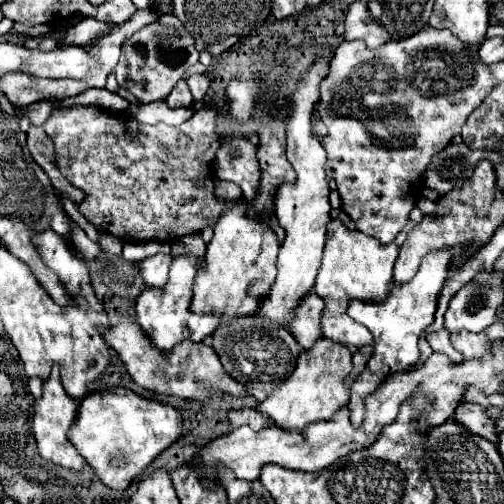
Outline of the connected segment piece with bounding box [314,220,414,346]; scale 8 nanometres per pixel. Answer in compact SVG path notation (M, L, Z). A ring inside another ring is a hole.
M340 220L328 222L326 232L326 246L322 254L320 272L316 276L314 292L324 298L326 308L322 316L322 332L324 338L330 338L338 344L352 344L352 346L366 346L372 344L372 334L362 326L356 324L352 318L348 318L348 304L352 300L362 302L382 302L390 288L392 288L392 268L398 258L398 250L404 244L408 232L414 228L414 222L408 222L400 236L392 240L392 244L380 244L380 240L372 236L364 236L360 230L348 230Z

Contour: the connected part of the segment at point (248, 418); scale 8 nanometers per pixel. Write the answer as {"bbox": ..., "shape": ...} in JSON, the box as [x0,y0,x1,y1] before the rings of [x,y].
{"bbox":[228,408,272,430],"shape":[[[250,408],[230,412],[228,418],[230,418],[230,422],[232,422],[232,428],[238,428],[238,426],[242,426],[242,424],[248,424],[248,426],[254,428],[254,430],[262,430],[262,428],[266,428],[266,426],[272,426],[272,422],[270,422],[268,416],[264,416],[264,414],[256,412],[256,410],[250,410]]]}

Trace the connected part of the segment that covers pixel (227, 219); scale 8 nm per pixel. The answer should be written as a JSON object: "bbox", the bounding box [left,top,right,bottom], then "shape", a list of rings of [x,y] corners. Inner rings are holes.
{"bbox":[190,202,278,320],"shape":[[[244,202],[226,210],[214,226],[214,238],[206,246],[204,266],[198,268],[198,274],[194,278],[194,296],[192,296],[190,310],[196,314],[214,314],[220,320],[236,320],[242,316],[252,316],[254,310],[258,308],[260,296],[264,296],[270,290],[276,278],[276,254],[278,254],[278,240],[268,228],[268,222],[260,224],[260,220],[246,218]],[[248,286],[252,286],[254,290],[250,292]]]}

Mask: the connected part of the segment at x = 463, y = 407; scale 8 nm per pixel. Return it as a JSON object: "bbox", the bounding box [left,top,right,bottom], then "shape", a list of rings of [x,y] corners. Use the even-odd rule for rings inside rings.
{"bbox":[452,402,498,442],"shape":[[[460,402],[454,410],[452,420],[456,420],[460,426],[468,428],[472,434],[482,436],[490,442],[498,440],[498,430],[496,430],[496,422],[490,418],[490,414],[486,412],[484,406],[480,404],[468,404],[468,402]]]}

